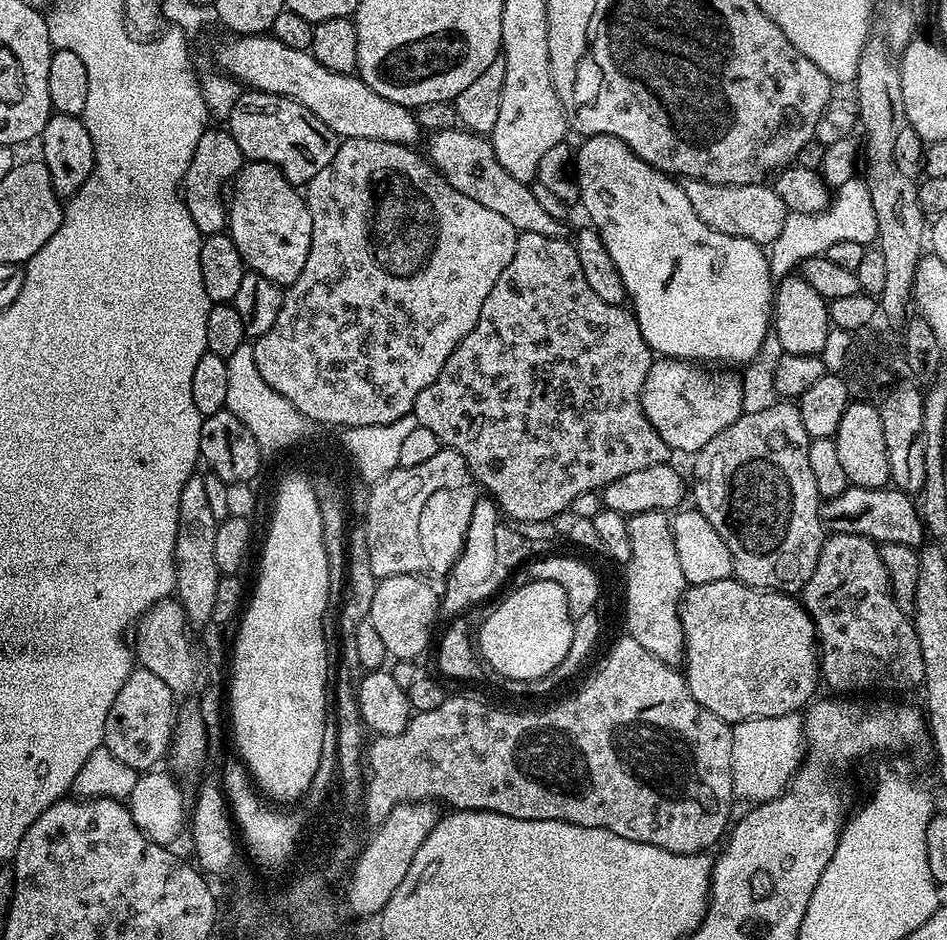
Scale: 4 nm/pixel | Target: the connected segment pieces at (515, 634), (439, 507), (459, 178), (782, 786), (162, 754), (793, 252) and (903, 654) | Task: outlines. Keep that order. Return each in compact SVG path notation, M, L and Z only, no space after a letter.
M558 582L520 584L488 617L483 617L478 628L479 655L505 680L540 679L572 650L571 622L568 599Z
M441 447L440 452L427 462L409 468L395 468L390 474L386 474L386 478L371 485L372 493L364 508L362 531L368 543L370 570L374 570L377 581L391 576L444 578L451 572L460 551L464 549L464 535L468 533L470 518L478 499L478 488L473 481L472 472L468 468L456 468L456 464L468 463L454 449Z
M457 126L450 130L431 133L428 144L427 159L444 175L446 182L458 190L458 194L466 194L466 198L474 198L482 206L502 214L510 226L514 226L517 233L546 234L547 236L563 237L564 224L550 218L546 209L534 198L531 187L525 181L514 178L498 162L498 154L494 154L491 139L483 135L469 132Z
M795 712L774 718L754 718L732 725L732 790L753 805L778 798L789 787L806 755L804 721Z
M133 667L126 682L122 682L122 690L118 690L118 698L114 698L114 706L110 706L110 714L106 714L103 747L137 773L155 769L159 765L156 763L167 757L178 719L178 708L172 705L172 700L174 693L162 678L150 674L145 668Z
M853 178L845 185L835 189L834 195L829 199L827 208L822 209L821 212L815 212L814 214L788 213L786 223L782 226L778 238L774 238L774 242L767 249L768 269L772 272L773 281L779 282L795 269L792 268L795 264L797 267L803 265L804 261L810 259L811 256L822 256L824 249L834 246L834 242L858 242L868 246L876 239L874 207L870 198L870 191L867 189L867 182L863 178Z
M837 532L825 539L822 550L818 554L818 564L814 566L814 574L804 583L802 589L802 603L804 609L810 614L812 625L816 627L816 638L818 651L820 653L820 675L823 683L829 684L836 694L860 694L856 692L908 692L911 688L919 689L924 683L924 671L922 670L922 646L918 646L918 634L915 626L912 625L909 613L901 610L896 605L892 596L892 583L888 581L886 566L882 566L880 549L873 541L864 536L854 534L842 534Z

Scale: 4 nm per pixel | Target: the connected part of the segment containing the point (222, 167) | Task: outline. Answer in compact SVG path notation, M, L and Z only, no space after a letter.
M223 127L205 128L202 138L198 138L198 146L194 146L194 158L190 158L190 166L184 175L182 199L186 210L190 210L190 218L194 218L194 226L204 236L212 236L216 232L224 232L226 228L226 204L220 201L220 191L224 183L231 181L236 173L244 167L246 158L242 150L238 150L238 142Z

